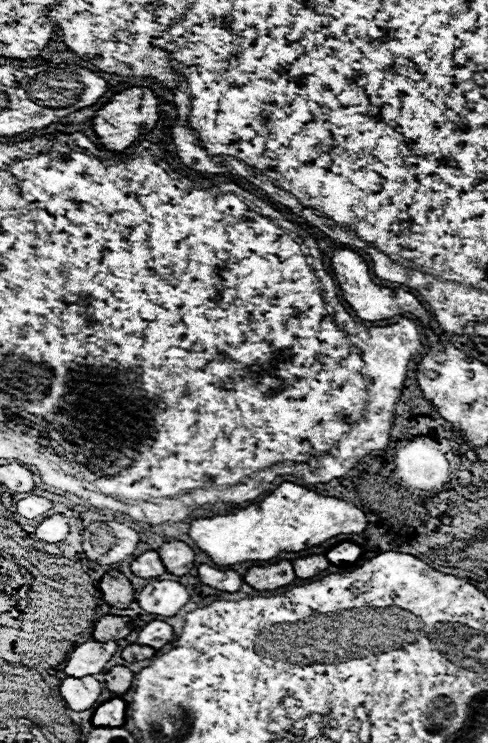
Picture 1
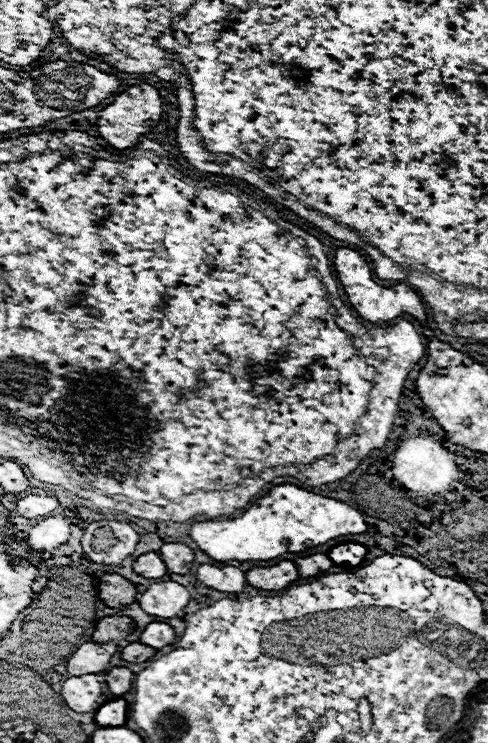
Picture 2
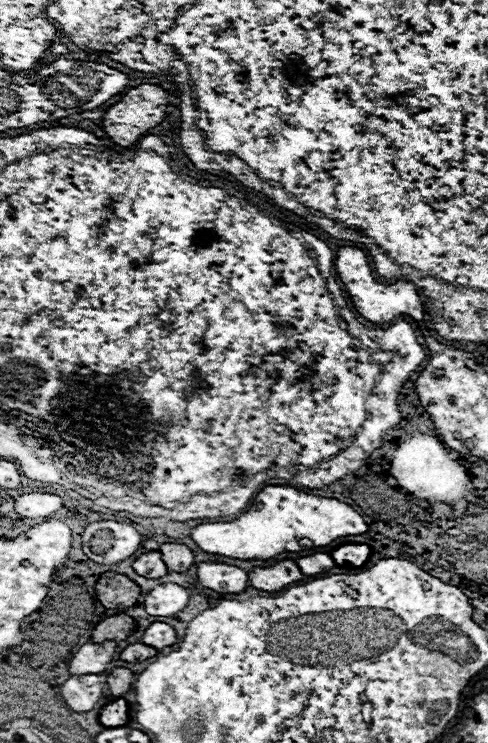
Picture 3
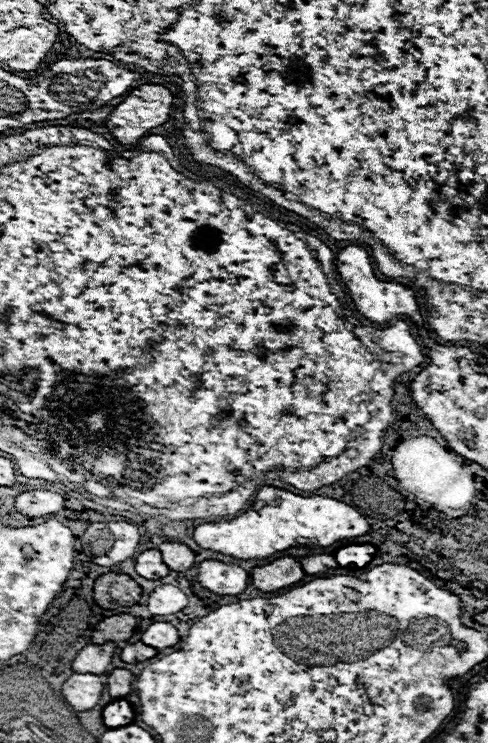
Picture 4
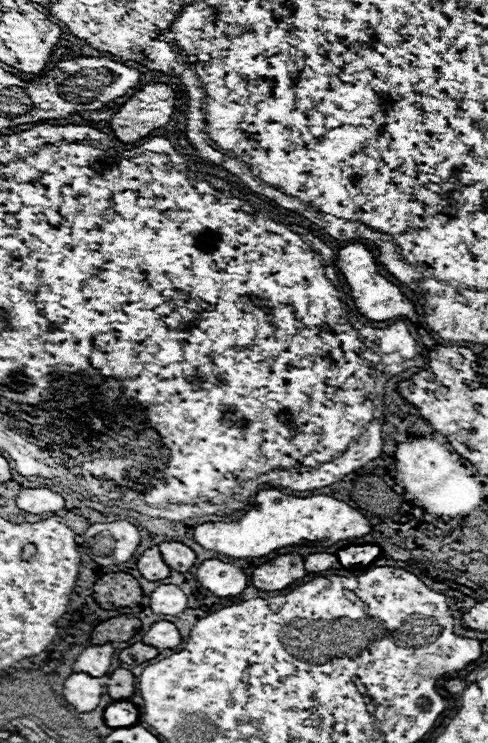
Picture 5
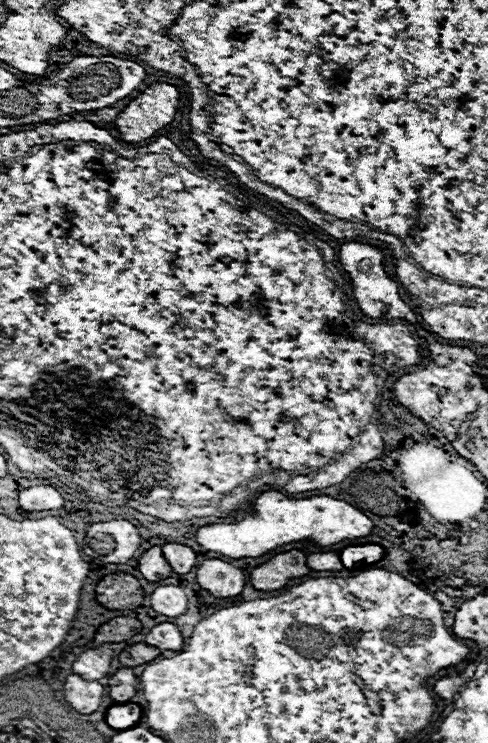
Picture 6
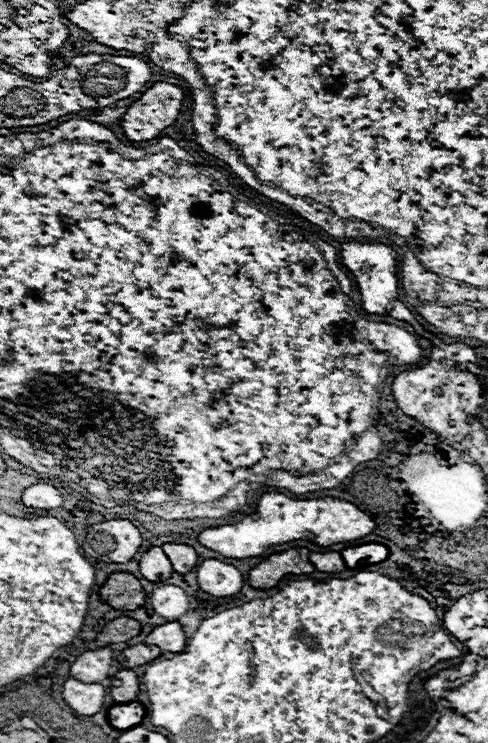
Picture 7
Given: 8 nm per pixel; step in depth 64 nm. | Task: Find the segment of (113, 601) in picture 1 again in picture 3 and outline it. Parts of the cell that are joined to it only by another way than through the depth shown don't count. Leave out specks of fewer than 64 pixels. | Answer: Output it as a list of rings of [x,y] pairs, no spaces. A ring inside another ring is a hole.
[[[104,572],[96,586],[96,598],[104,608],[130,608],[138,602],[140,588],[128,576]]]

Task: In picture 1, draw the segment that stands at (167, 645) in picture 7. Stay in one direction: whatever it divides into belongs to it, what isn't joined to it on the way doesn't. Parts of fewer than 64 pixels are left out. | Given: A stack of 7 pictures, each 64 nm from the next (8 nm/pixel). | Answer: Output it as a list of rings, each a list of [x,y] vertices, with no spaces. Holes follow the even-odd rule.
[[[152,620],[152,622],[148,622],[144,628],[142,628],[142,632],[140,632],[140,636],[138,636],[138,644],[148,644],[148,646],[152,646],[152,648],[162,648],[164,644],[168,644],[168,642],[172,642],[172,638],[174,638],[174,632],[172,632],[172,626],[168,626],[166,622],[162,622],[162,620]]]

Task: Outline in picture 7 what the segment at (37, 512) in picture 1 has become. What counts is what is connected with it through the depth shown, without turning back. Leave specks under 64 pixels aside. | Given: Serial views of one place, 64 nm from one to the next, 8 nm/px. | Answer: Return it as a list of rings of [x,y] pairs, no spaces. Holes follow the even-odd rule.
[[[34,484],[24,490],[22,504],[28,508],[40,508],[40,510],[52,510],[62,506],[62,494],[52,484]]]

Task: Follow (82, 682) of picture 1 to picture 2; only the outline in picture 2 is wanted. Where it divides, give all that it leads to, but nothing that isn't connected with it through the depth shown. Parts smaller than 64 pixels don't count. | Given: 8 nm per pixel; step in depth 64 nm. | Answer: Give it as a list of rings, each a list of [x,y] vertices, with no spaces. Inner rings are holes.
[[[96,674],[70,676],[62,684],[62,698],[74,712],[92,712],[98,708],[98,696],[102,694],[102,684]]]

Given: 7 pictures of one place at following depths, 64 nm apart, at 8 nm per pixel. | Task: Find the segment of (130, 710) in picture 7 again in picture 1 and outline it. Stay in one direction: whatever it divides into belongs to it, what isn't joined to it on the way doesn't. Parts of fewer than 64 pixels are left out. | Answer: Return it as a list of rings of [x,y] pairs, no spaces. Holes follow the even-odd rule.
[[[122,698],[104,702],[94,710],[92,716],[94,726],[122,726],[124,720],[126,720],[126,702]]]

